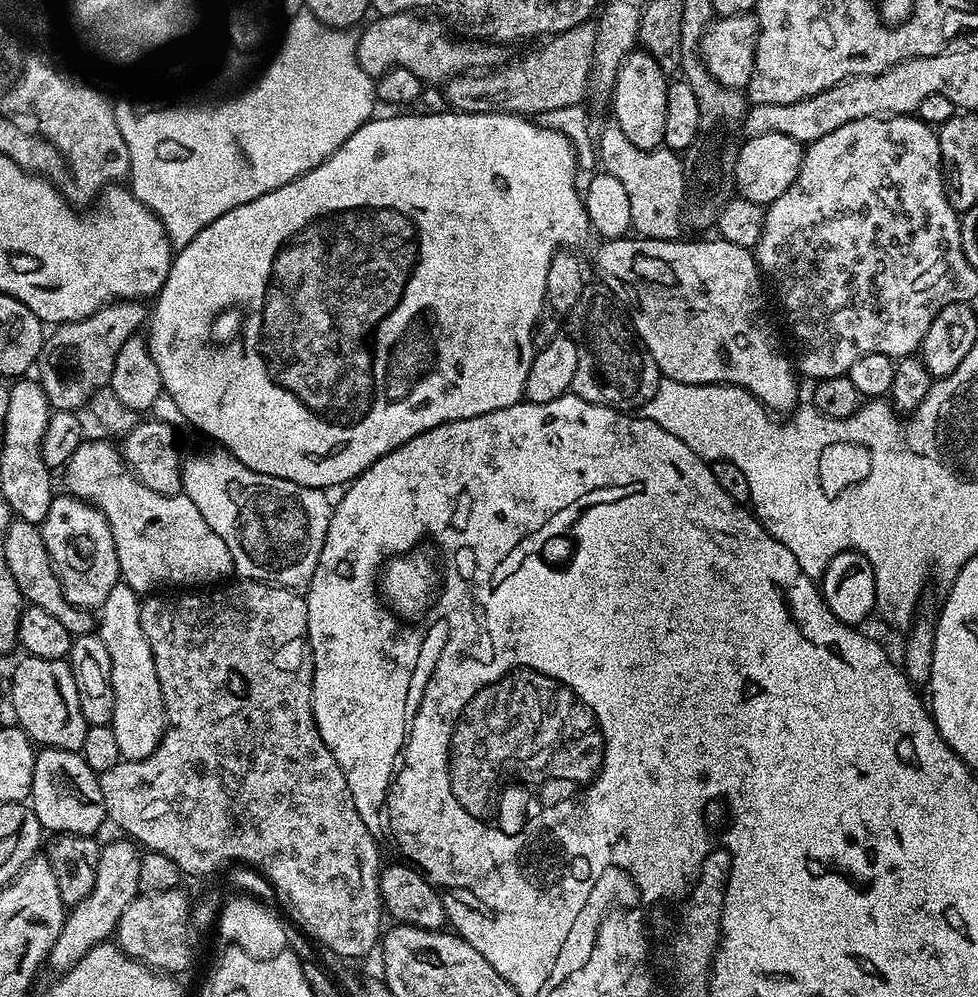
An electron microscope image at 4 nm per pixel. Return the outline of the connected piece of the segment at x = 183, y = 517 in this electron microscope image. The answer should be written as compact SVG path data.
M85 439L74 450L74 454L66 465L68 472L67 491L80 500L92 504L104 515L110 526L110 534L114 534L114 546L118 554L118 566L123 583L130 585L137 594L148 594L159 584L208 584L204 586L216 586L219 580L224 580L233 575L232 555L210 530L210 522L202 518L202 510L190 502L190 498L183 494L179 496L167 496L150 490L128 467L124 460L121 449L104 440Z

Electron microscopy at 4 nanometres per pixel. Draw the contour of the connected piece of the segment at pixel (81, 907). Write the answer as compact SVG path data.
M120 839L124 840L112 840L101 847L94 890L64 917L62 934L58 934L58 942L54 942L46 961L47 967L52 967L56 974L67 972L95 944L105 943L115 933L122 918L122 910L126 910L126 906L130 906L130 902L134 902L134 898L141 895L141 849L131 839Z

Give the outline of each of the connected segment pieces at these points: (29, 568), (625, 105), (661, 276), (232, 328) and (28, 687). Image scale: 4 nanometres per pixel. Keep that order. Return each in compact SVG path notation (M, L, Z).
M19 518L13 519L12 524L8 527L4 549L6 550L6 562L10 566L10 574L16 579L18 590L31 607L46 610L46 614L54 614L54 618L58 618L58 622L62 622L62 626L66 626L66 630L72 633L73 637L87 636L93 631L93 613L83 608L75 608L69 602L37 525Z
M633 50L618 70L616 87L610 97L612 112L616 115L614 124L615 127L622 130L622 134L626 134L626 138L630 138L630 142L634 142L634 146L638 146L638 150L649 152L661 147L664 143L664 135L666 134L666 94L668 93L669 83L669 77L660 69L658 62L654 62L654 58L650 58L650 54L643 50Z
M621 238L601 243L601 245L601 248L596 252L596 272L600 275L598 277L599 283L608 289L616 303L624 309L632 329L636 331L637 336L640 337L641 342L644 344L644 348L654 358L661 377L686 382L687 384L737 384L739 388L745 388L750 395L758 397L765 408L776 414L780 414L779 412L788 414L797 407L796 380L798 381L798 376L794 371L793 361L789 357L788 361L780 353L780 348L776 345L771 330L768 329L768 320L764 317L763 296L765 285L762 283L762 273L760 267L756 265L755 255L749 249L719 238L713 238L713 240Z
M447 110L434 113L430 116L388 116L385 120L373 118L367 124L362 125L330 158L326 158L314 170L294 178L294 182L286 182L278 190L270 190L270 194L262 194L262 198L254 198L254 202L246 202L210 222L210 226L203 228L186 247L179 249L173 255L170 274L162 286L160 295L155 297L154 305L150 312L150 323L146 328L148 349L154 358L154 366L158 366L161 389L172 399L172 404L197 428L205 432L212 440L217 440L219 447L234 456L240 464L246 465L250 470L258 474L266 474L274 478L286 478L290 482L298 482L298 486L310 486L325 490L339 489L352 483L356 477L361 476L369 466L378 462L386 454L390 454L398 446L410 442L418 434L430 430L434 426L442 426L451 420L465 420L474 418L478 414L490 414L494 410L509 408L524 400L524 387L526 386L526 374L530 374L530 366L536 357L538 344L532 341L532 331L536 328L536 319L540 311L546 308L547 294L546 276L550 268L551 259L562 246L575 246L580 244L587 236L590 236L588 215L584 209L581 193L576 192L576 174L578 167L576 151L571 141L561 133L542 128L538 123L522 116L513 116L511 112L497 112L495 110L481 110L478 112L458 112Z
M25 655L23 659L17 662L16 669L12 672L12 712L16 715L15 723L37 745L80 752L90 726L84 721L82 702L78 698L76 673L72 671L71 663L67 659L51 660L30 655Z

